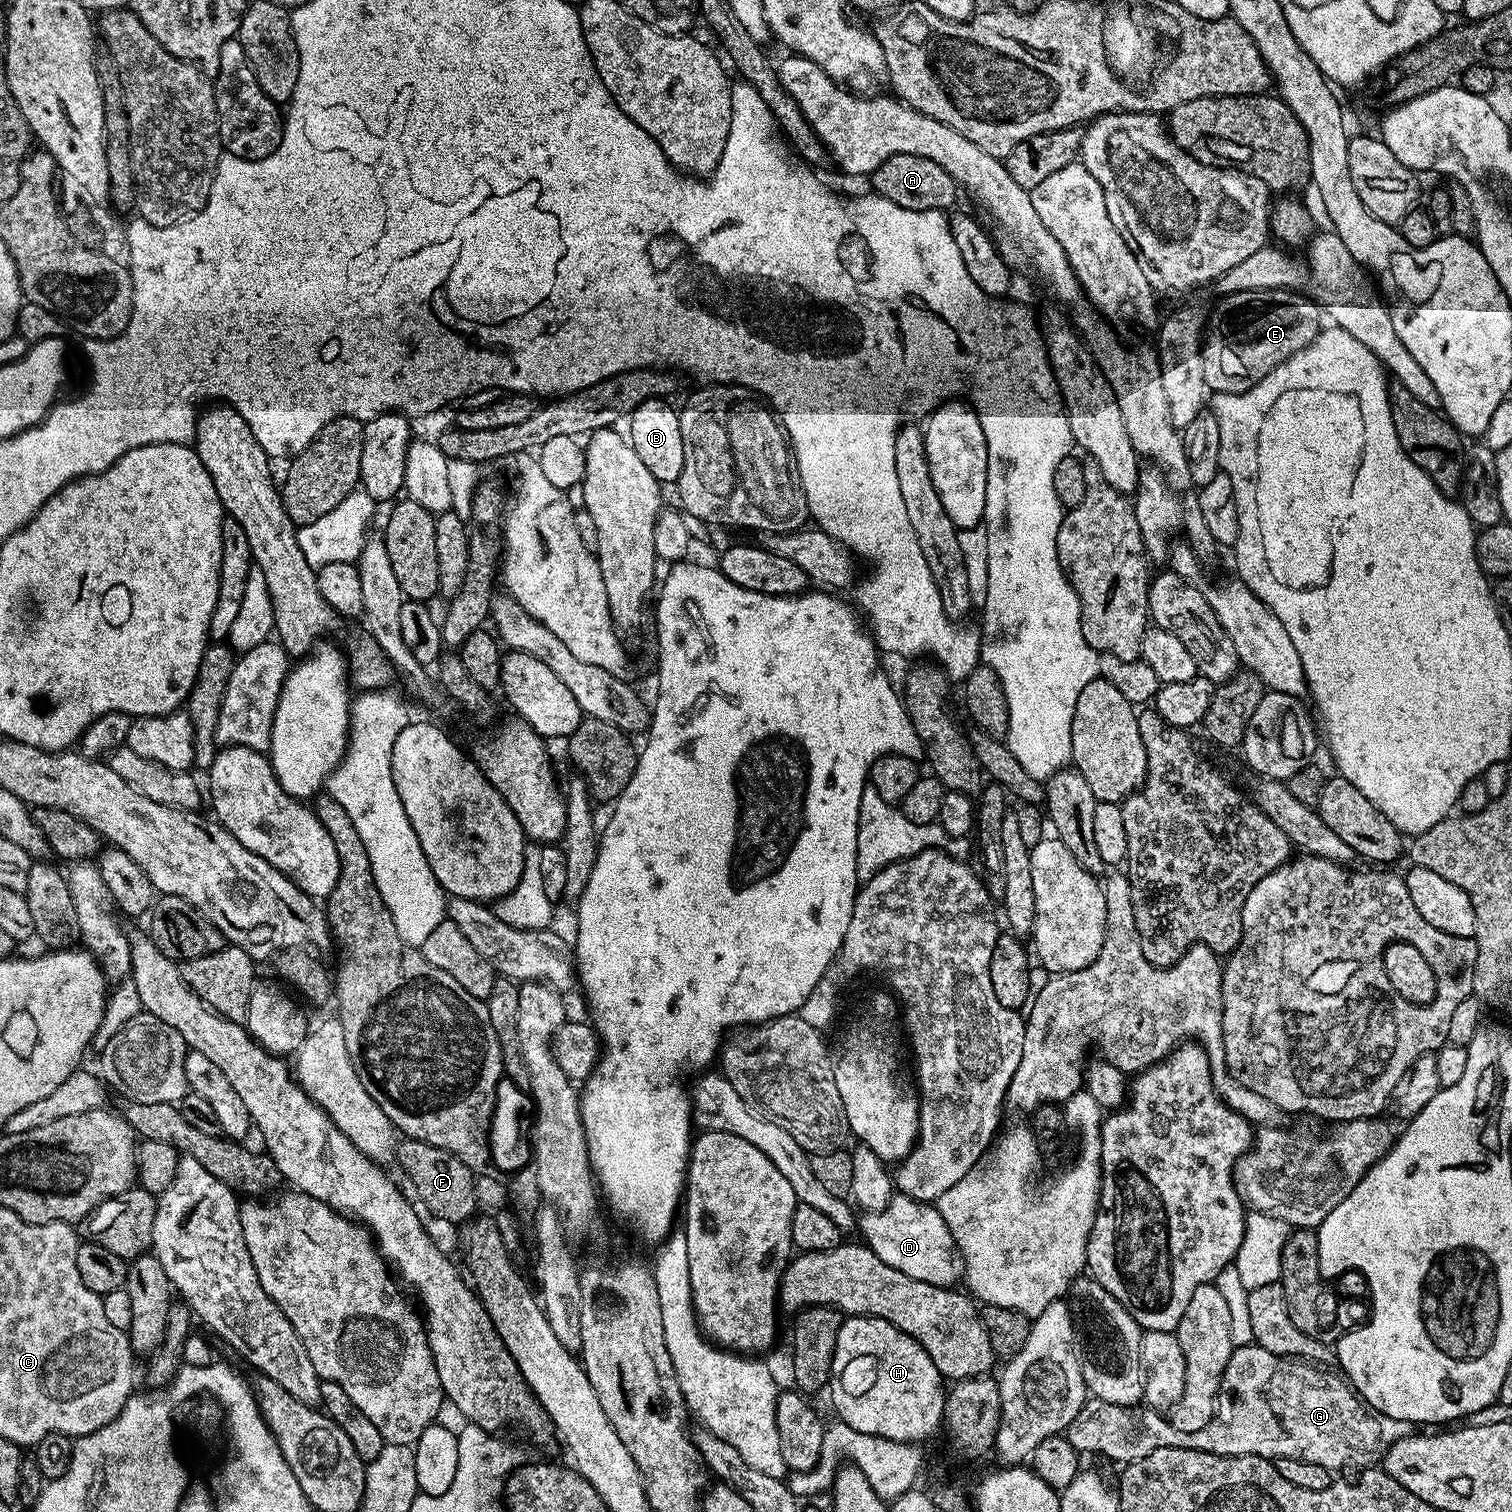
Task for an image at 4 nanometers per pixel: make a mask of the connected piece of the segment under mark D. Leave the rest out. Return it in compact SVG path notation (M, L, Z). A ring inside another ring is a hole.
M903 1194L893 1195L884 1209L877 1212L865 1211L858 1220L858 1232L861 1232L863 1243L886 1266L902 1270L918 1282L930 1282L939 1288L955 1285L958 1280L958 1253L952 1241L950 1230L937 1210L935 1203L915 1200Z

